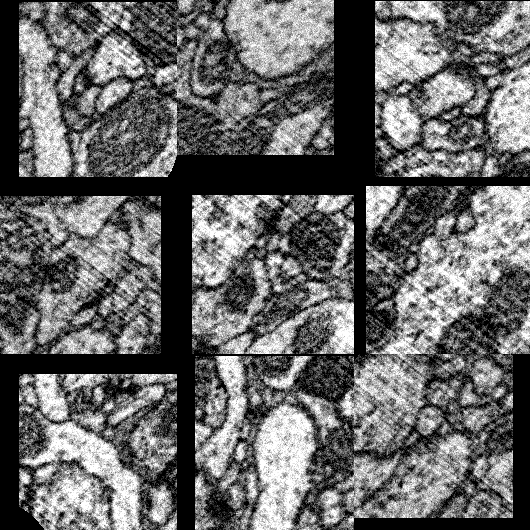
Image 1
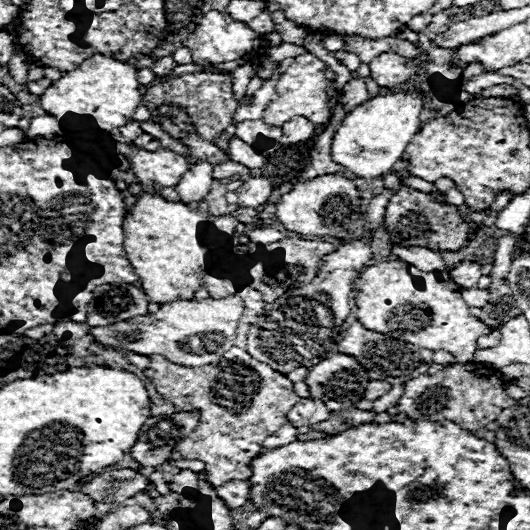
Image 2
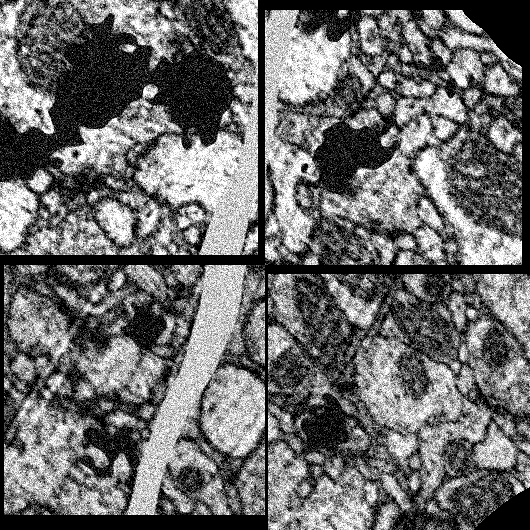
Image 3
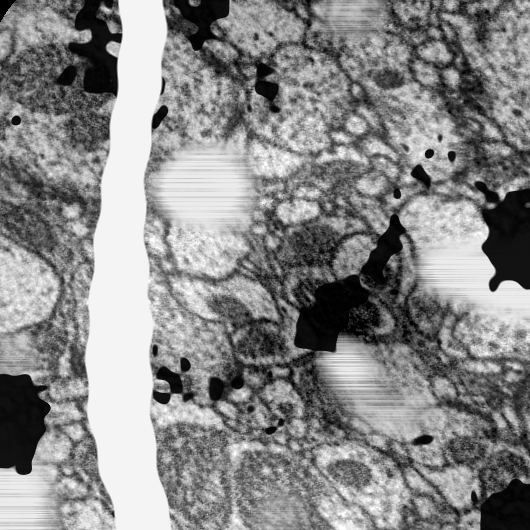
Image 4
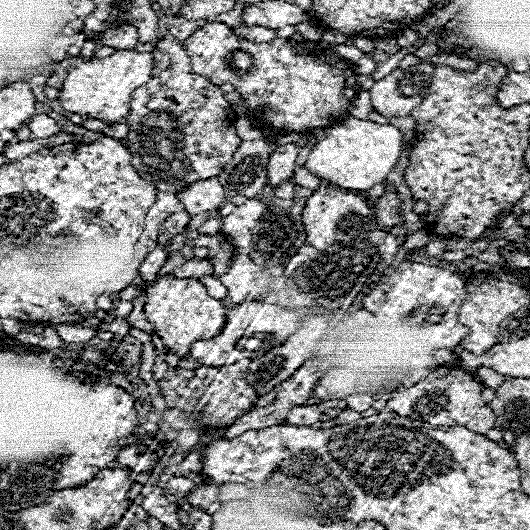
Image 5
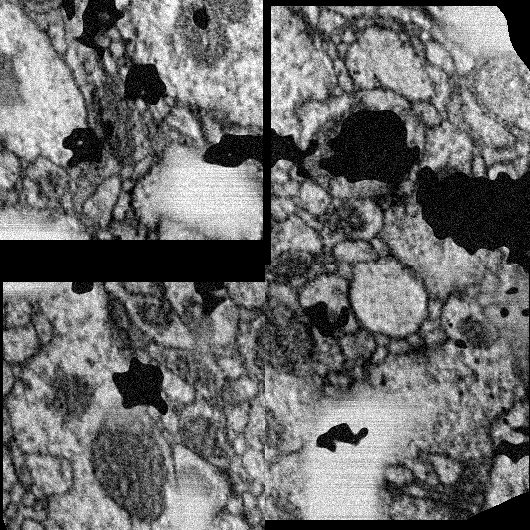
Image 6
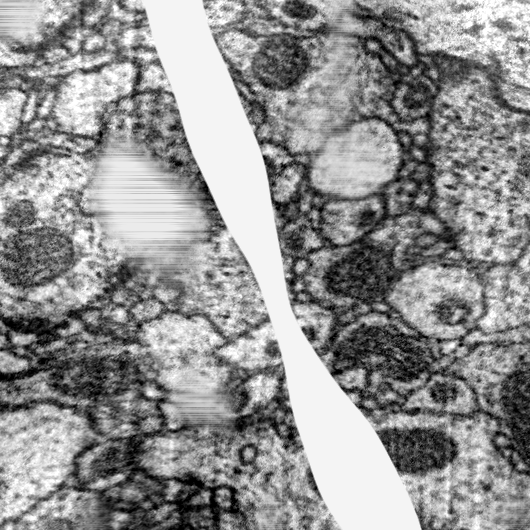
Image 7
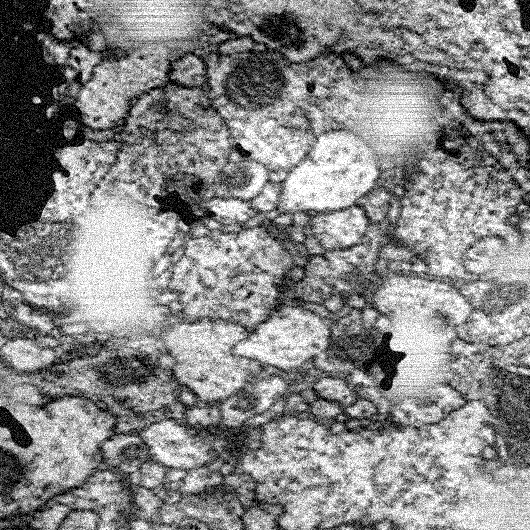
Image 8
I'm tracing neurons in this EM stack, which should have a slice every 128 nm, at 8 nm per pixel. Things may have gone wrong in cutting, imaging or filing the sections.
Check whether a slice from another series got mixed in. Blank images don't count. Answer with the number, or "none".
none

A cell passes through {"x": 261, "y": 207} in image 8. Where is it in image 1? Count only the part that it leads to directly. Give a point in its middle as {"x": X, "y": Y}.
{"x": 350, "y": 403}

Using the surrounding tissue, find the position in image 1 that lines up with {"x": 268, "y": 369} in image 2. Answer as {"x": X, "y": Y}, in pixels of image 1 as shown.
{"x": 3, "y": 206}

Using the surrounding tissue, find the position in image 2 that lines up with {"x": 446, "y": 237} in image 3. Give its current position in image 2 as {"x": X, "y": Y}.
{"x": 315, "y": 428}

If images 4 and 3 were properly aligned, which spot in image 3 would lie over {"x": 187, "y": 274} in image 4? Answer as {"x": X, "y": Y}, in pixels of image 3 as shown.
{"x": 280, "y": 168}

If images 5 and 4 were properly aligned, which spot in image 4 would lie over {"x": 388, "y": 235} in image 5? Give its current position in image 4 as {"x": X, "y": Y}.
{"x": 401, "y": 312}

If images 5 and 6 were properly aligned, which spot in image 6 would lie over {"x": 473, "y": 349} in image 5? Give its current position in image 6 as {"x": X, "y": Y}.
{"x": 259, "y": 505}

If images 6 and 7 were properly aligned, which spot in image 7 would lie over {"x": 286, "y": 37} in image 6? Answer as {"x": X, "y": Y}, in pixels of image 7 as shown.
{"x": 35, "y": 178}

